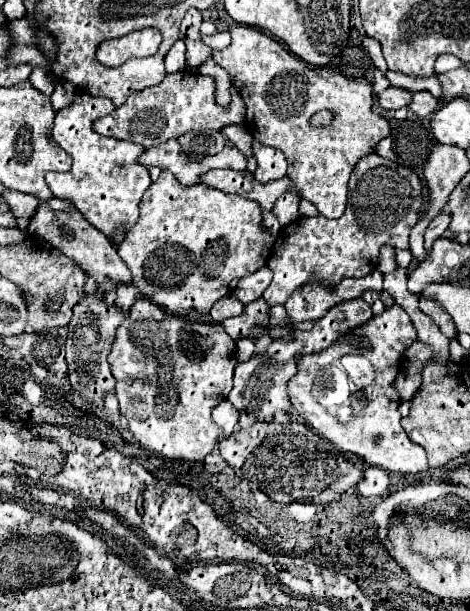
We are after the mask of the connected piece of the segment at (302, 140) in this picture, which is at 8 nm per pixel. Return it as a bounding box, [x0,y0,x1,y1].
[211,26,389,218]

